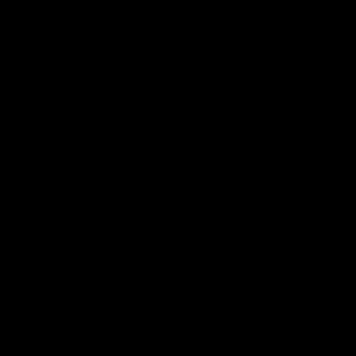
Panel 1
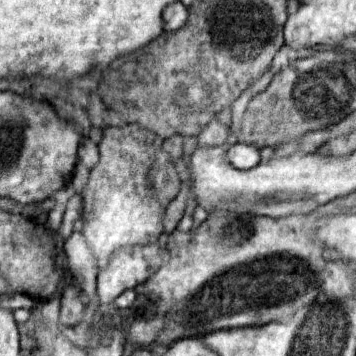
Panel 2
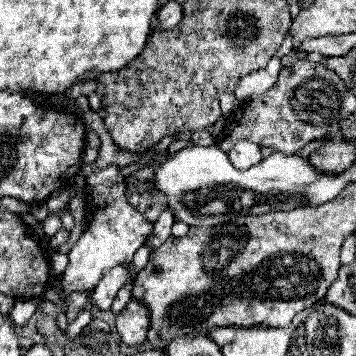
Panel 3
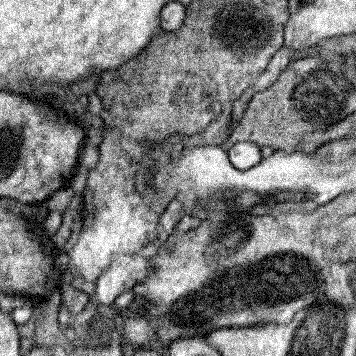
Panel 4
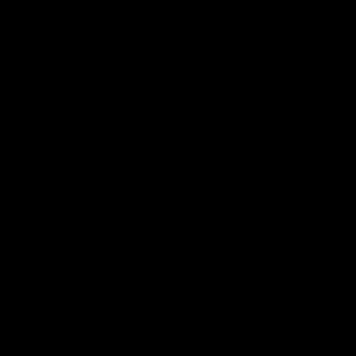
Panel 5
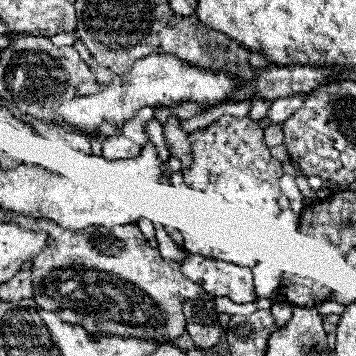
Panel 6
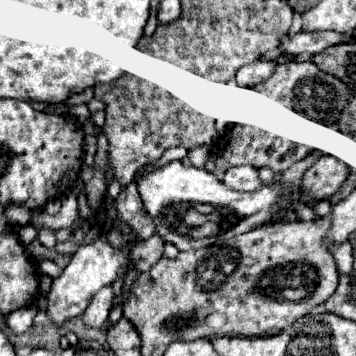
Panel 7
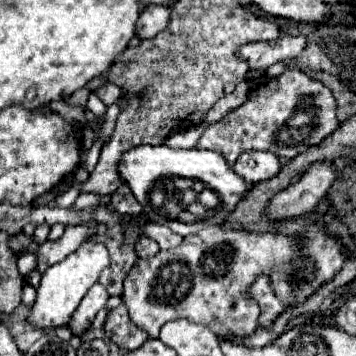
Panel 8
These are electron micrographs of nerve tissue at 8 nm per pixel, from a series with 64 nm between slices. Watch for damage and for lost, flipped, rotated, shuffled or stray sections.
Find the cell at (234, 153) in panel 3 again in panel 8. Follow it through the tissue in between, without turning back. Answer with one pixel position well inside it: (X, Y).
(256, 167)

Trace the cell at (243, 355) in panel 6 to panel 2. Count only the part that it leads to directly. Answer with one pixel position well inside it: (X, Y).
(101, 336)

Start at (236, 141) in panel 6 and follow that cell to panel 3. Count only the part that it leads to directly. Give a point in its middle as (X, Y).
(116, 230)

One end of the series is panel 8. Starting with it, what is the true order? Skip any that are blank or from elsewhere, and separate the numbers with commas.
8, 7, 3, 4, 2, 6

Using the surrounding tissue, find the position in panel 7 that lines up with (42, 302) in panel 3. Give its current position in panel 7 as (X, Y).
(39, 313)

